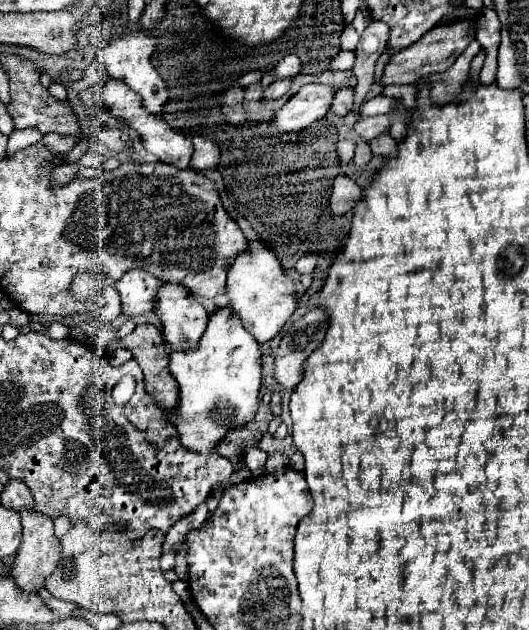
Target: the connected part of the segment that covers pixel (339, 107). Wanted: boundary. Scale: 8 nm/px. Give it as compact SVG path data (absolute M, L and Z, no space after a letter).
M340 87L336 89L334 93L334 99L332 99L332 111L336 115L346 115L350 109L352 109L352 101L354 101L354 89L352 87Z

